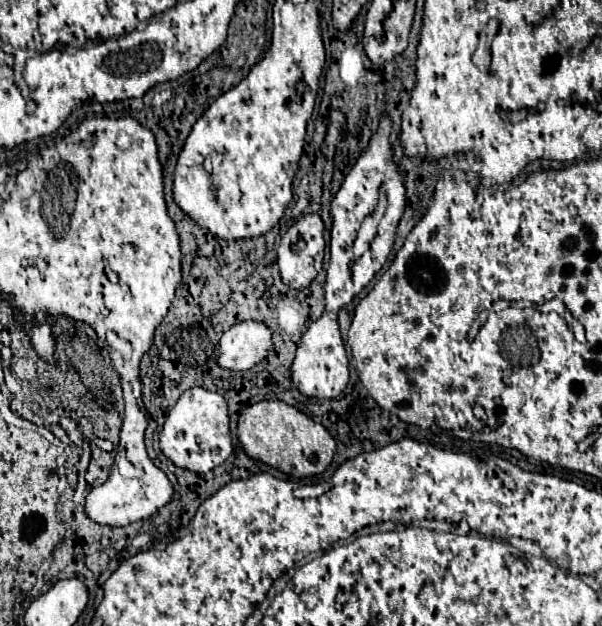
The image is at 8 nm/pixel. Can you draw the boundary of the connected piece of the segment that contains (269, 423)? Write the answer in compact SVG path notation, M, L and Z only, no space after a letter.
M259 401L245 407L239 415L237 435L249 457L293 477L323 473L335 455L335 439L331 433L321 423L315 423L303 411L287 405L285 401Z

